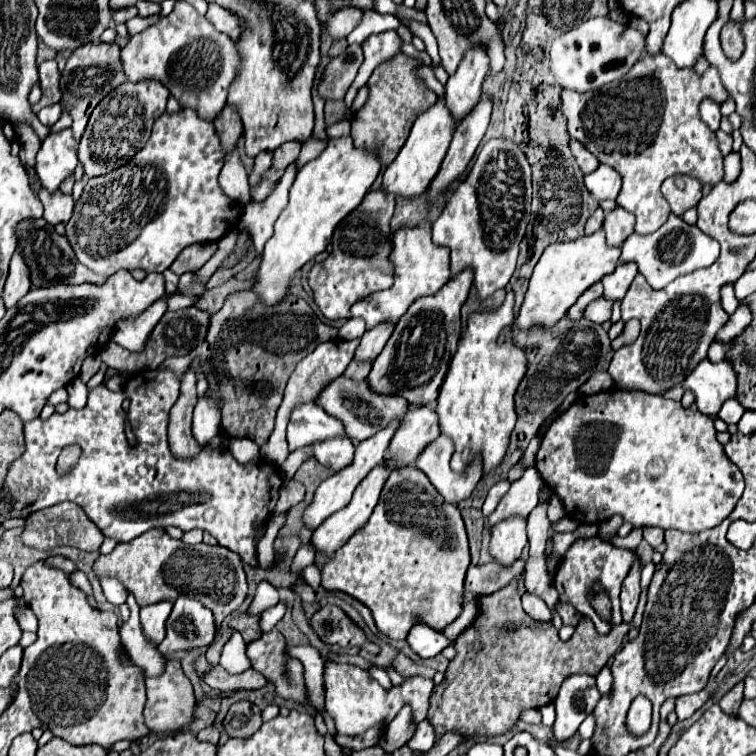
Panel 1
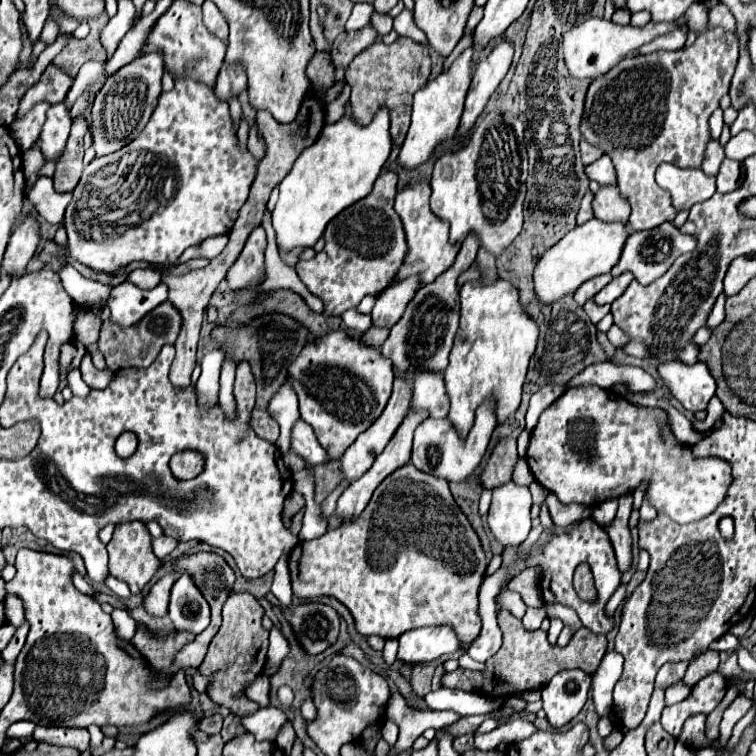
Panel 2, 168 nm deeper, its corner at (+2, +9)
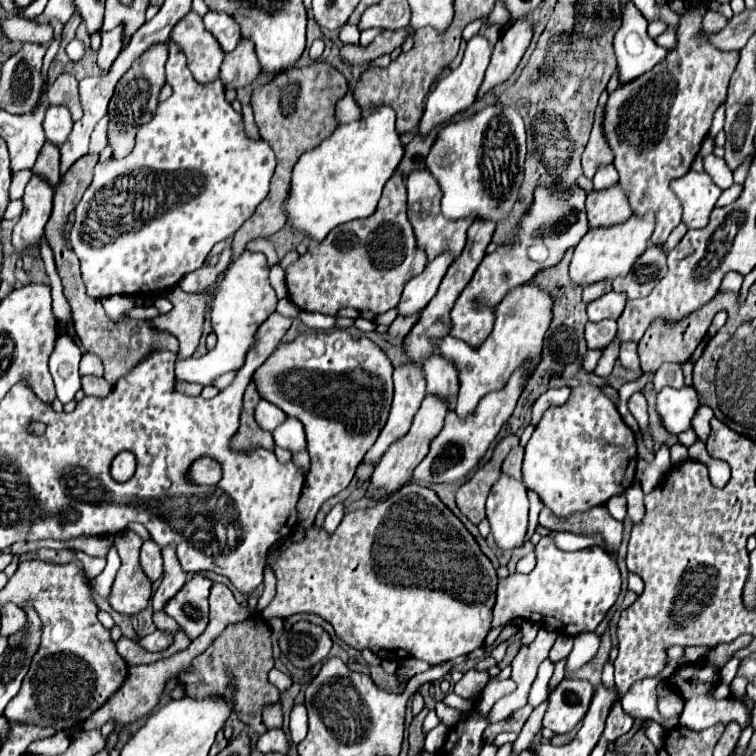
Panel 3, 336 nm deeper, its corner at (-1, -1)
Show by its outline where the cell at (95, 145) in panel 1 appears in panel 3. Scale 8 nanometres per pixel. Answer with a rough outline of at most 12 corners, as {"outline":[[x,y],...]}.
{"outline":[[167,44],[123,74],[109,102],[109,146],[125,158],[157,108]]}

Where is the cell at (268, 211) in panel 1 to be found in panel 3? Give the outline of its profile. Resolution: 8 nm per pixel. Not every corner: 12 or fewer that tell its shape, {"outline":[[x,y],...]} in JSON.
{"outline":[[243,252],[211,306],[217,346],[177,359],[207,386],[239,370],[277,296],[265,254]]}

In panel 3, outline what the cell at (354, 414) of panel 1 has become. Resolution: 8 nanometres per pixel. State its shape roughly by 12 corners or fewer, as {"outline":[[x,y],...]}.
{"outline":[[345,330],[305,332],[255,372],[305,426],[297,522],[347,488],[383,430],[393,366]]}

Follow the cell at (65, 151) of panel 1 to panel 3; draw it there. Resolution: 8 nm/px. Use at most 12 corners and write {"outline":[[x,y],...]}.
{"outline":[[65,106],[47,108],[43,130],[55,146],[71,134],[73,120]]}

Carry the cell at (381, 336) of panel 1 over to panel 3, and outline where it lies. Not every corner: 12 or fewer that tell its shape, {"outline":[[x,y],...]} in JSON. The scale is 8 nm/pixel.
{"outline":[[451,254],[429,262],[407,282],[399,316],[419,314],[431,302]]}

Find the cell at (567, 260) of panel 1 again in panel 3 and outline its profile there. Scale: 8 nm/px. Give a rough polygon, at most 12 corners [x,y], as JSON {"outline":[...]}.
{"outline":[[653,214],[591,228],[575,246],[571,282],[625,276],[649,246]]}

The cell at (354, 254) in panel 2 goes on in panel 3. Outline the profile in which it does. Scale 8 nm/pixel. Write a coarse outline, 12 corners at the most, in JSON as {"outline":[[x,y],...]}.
{"outline":[[395,172],[285,270],[301,310],[395,308],[427,264]]}

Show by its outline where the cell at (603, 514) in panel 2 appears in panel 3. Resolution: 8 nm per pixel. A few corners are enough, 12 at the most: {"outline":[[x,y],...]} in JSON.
{"outline":[[613,496],[605,506],[615,520],[627,516],[625,496]]}

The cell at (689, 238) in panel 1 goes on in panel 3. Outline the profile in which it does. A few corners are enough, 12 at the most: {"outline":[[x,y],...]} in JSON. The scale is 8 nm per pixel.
{"outline":[[649,246],[613,290],[629,298],[651,294],[667,274],[667,252]]}

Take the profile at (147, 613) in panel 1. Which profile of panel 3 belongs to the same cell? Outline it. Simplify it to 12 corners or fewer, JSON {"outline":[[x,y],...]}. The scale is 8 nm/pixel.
{"outline":[[173,546],[163,548],[163,580],[151,600],[155,612],[177,594],[187,572]]}

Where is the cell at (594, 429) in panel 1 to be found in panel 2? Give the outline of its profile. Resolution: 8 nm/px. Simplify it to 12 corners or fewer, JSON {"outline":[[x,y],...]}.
{"outline":[[568,388],[526,460],[562,504],[646,484],[676,524],[712,514],[730,464],[696,460],[664,412]]}

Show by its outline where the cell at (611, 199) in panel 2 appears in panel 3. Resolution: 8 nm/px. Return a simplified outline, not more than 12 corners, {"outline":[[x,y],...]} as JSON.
{"outline":[[621,186],[587,196],[589,226],[623,224],[631,208]]}

